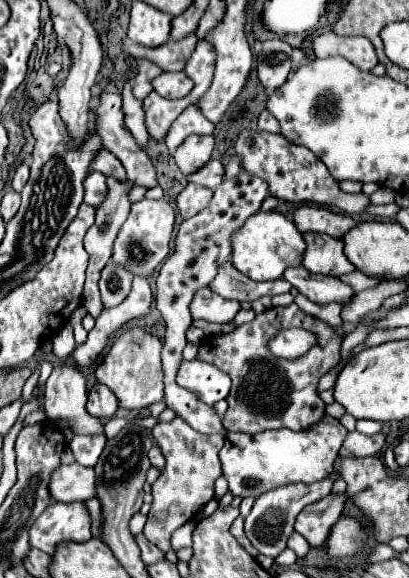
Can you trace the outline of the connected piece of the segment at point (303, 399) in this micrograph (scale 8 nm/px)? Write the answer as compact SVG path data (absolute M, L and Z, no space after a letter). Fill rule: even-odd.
M289 304L285 308L277 308L277 312L275 308L269 308L257 314L253 322L239 326L231 334L205 338L199 346L197 358L215 364L231 376L233 386L227 396L229 408L223 416L225 430L257 434L263 430L277 430L281 426L305 428L325 414L325 402L317 394L317 382L339 362L339 346L341 340L333 336L333 330L325 322L305 314L297 308L297 304ZM291 326L315 332L319 336L317 344L303 358L297 360L281 360L271 356L265 348L267 340L275 336L279 328Z

